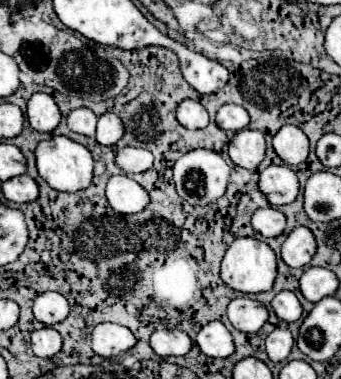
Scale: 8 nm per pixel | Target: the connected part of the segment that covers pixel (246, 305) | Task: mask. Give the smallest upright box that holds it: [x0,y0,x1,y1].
[227,297,269,333]

